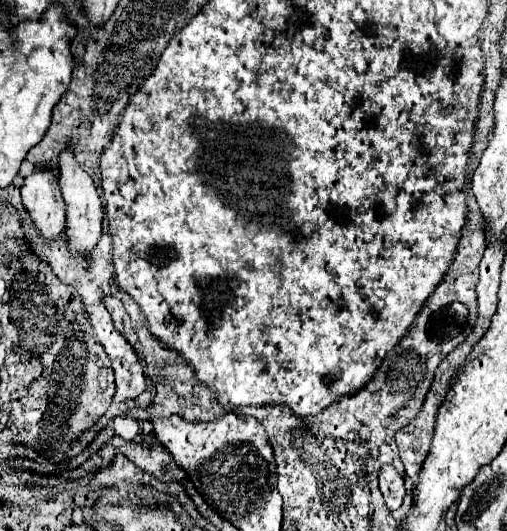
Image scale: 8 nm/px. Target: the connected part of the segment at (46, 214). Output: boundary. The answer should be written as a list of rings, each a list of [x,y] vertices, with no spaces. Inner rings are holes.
[[[38,167],[24,179],[22,203],[44,239],[54,239],[64,231],[64,199],[60,195],[54,169]]]

